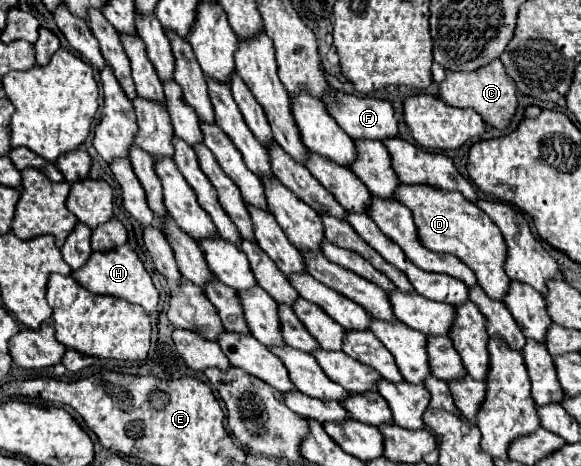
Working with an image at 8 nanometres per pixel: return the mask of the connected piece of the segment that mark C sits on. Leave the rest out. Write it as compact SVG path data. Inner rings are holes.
M492 60L490 64L474 70L474 72L446 72L444 82L440 82L440 98L456 108L472 108L476 110L486 124L494 128L506 128L516 112L516 88L510 82L504 64L500 60Z

